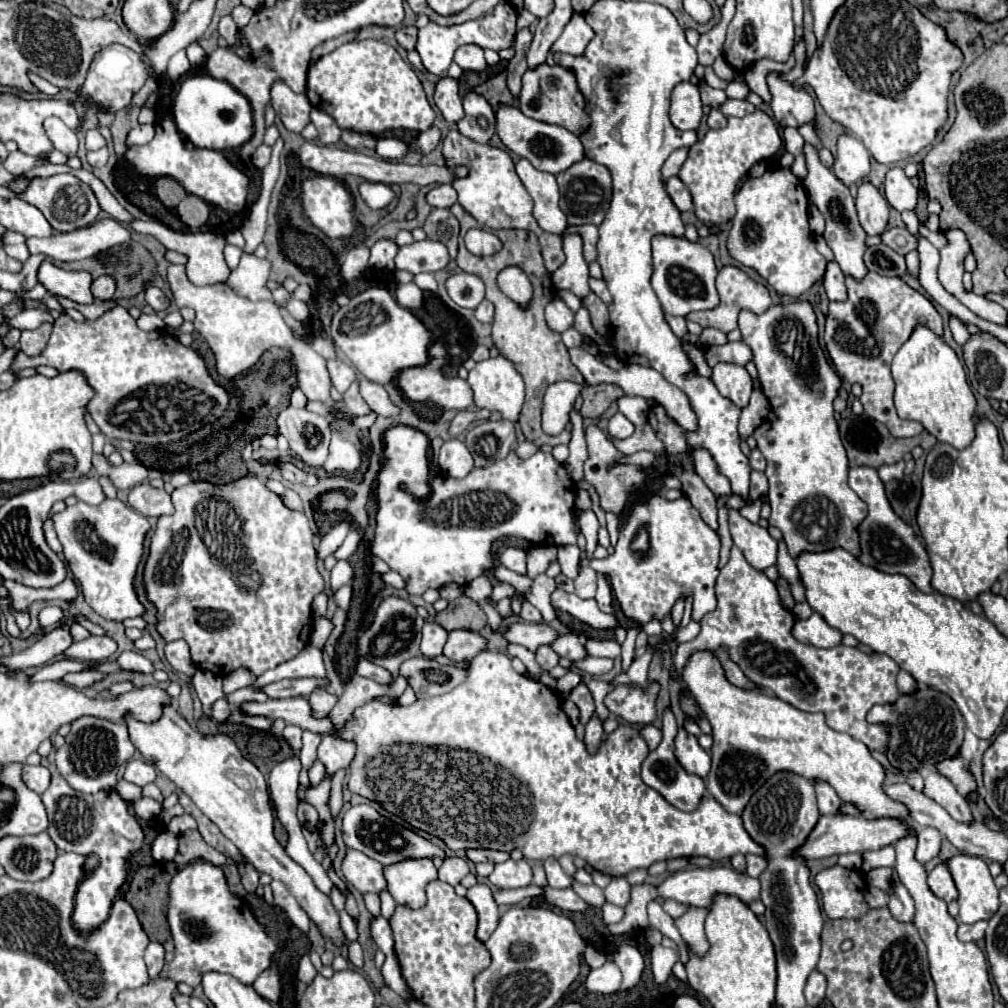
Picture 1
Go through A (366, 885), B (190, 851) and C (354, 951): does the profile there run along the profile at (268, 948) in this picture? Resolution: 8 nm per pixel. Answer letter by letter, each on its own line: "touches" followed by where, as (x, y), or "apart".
A: apart
B: touches (203, 861)
C: apart

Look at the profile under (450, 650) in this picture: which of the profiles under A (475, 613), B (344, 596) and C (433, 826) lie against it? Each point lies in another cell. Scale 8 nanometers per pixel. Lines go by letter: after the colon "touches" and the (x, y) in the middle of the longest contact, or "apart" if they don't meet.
A: touches (464, 629)
B: apart
C: touches (477, 654)

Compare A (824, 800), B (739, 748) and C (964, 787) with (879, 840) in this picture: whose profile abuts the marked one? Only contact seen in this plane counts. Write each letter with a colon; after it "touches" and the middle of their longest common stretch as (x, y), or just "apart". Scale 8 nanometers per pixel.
A: touches (830, 814)
B: touches (881, 818)
C: apart

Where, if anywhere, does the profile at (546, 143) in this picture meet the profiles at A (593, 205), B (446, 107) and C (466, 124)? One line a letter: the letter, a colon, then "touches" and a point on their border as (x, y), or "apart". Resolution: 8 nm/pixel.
A: touches (570, 167)
B: apart
C: touches (496, 121)

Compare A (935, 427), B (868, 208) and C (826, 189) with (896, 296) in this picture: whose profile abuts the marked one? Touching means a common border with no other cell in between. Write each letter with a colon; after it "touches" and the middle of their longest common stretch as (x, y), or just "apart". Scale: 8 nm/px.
A: touches (893, 378)
B: apart
C: touches (857, 279)

